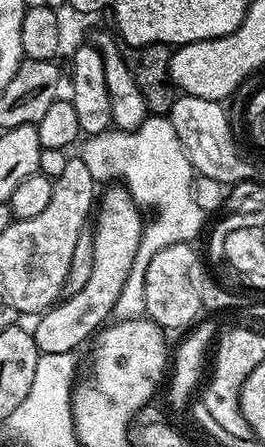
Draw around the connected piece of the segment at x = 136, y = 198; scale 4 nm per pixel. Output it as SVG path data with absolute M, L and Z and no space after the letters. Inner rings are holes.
M150 115L138 129L132 131L113 127L103 133L86 136L80 142L80 149L80 160L92 162L93 157L105 157L106 167L115 173L121 173L121 181L139 210L154 209L157 212L153 221L144 222L138 254L135 255L134 266L123 287L125 301L129 301L129 297L141 297L141 273L147 273L145 261L151 263L159 251L172 244L185 242L185 233L189 233L189 221L193 221L193 204L198 198L193 193L195 170L189 162L185 144L179 139L168 116Z

